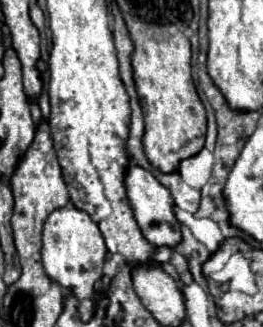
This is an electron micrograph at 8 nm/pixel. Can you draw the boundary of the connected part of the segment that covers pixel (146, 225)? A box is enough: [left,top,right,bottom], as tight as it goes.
[125,163,181,247]

